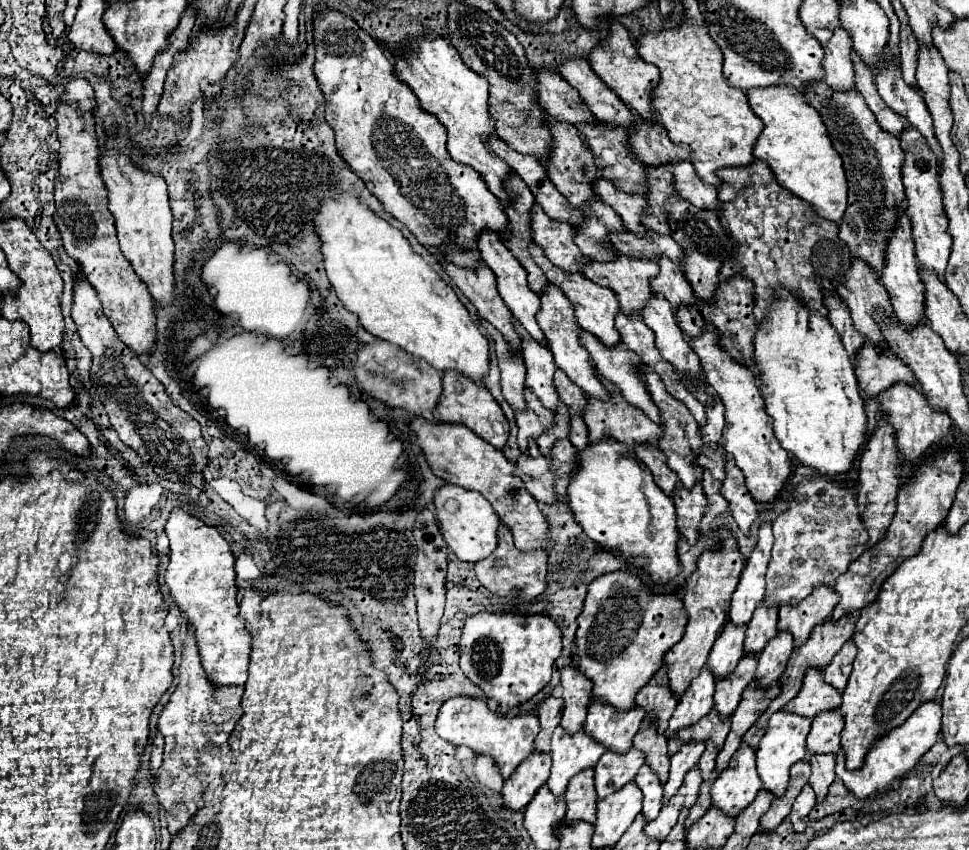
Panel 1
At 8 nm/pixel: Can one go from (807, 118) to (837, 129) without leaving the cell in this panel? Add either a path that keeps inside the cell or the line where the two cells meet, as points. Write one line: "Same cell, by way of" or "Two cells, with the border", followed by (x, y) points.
Two cells, with the border (804, 95), (807, 102), (816, 109), (824, 120), (828, 135), (834, 144), (834, 149), (838, 151), (843, 159), (848, 186), (847, 208)

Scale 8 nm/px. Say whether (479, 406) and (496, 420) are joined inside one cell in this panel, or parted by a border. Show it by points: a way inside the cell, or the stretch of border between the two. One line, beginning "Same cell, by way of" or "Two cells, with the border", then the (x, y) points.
Same cell, by way of (492, 413)

